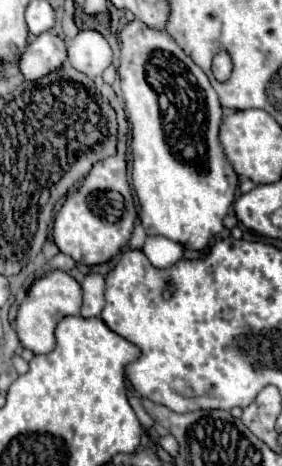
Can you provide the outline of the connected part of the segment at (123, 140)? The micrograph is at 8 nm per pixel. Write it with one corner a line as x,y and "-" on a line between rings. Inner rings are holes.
102,77
95,79
95,86
102,96
108,96
110,105
114,106
118,114
118,126
120,126
118,154
114,158
106,158
94,164
90,174
84,178
82,188
76,190
74,194
68,194
64,206
56,214
54,228
52,228
52,236
60,252
72,256
76,264
84,264
84,266
104,264
112,260
128,244
134,230
134,220
136,220
134,198
126,178
126,148
128,148
126,112
113,88
105,83

